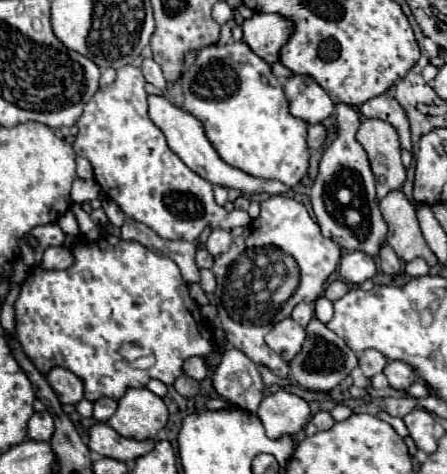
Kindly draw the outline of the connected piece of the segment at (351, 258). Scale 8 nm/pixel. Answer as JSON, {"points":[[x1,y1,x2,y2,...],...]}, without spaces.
{"points":[[349,251,347,255,341,257,339,273,341,273,343,281,359,285,365,279,371,279,375,275,375,263,363,251]]}

